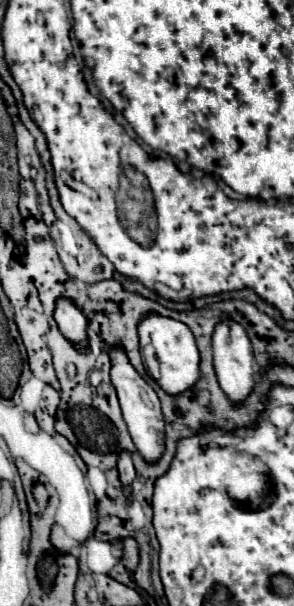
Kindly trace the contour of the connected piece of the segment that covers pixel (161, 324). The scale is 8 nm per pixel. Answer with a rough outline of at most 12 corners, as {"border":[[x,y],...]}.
{"border":[[148,312],[140,344],[152,344],[158,384],[180,394],[200,376],[192,330]]}

